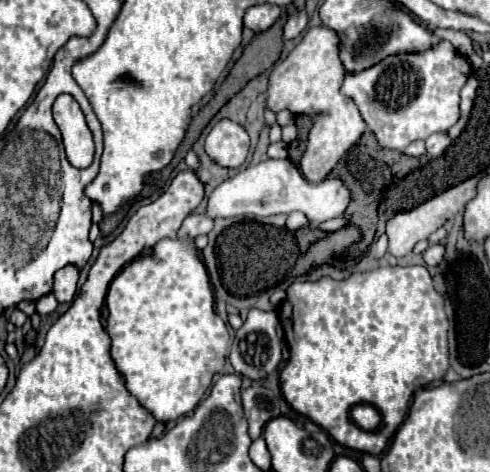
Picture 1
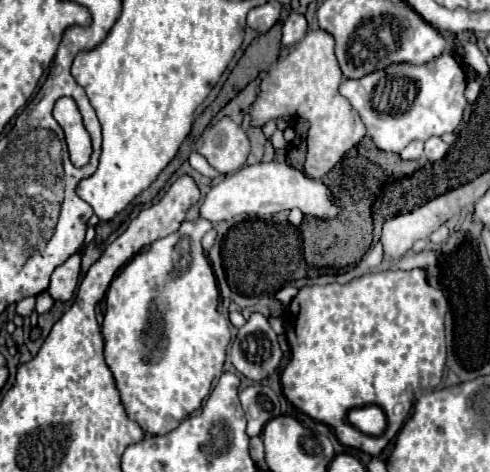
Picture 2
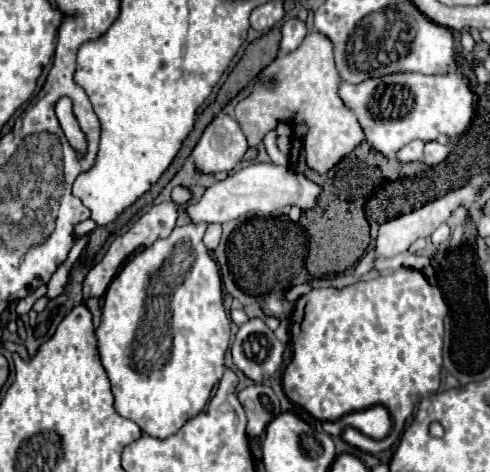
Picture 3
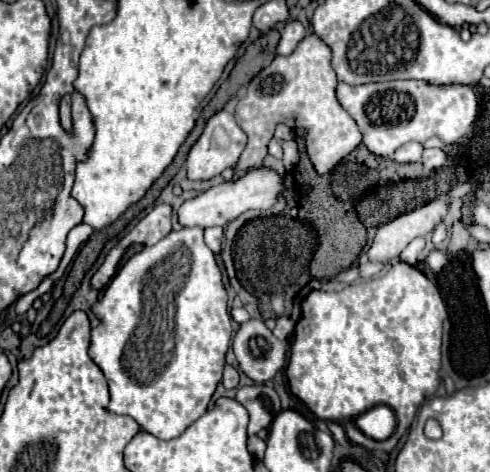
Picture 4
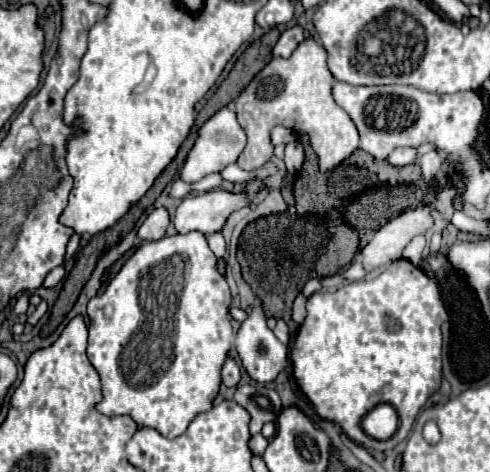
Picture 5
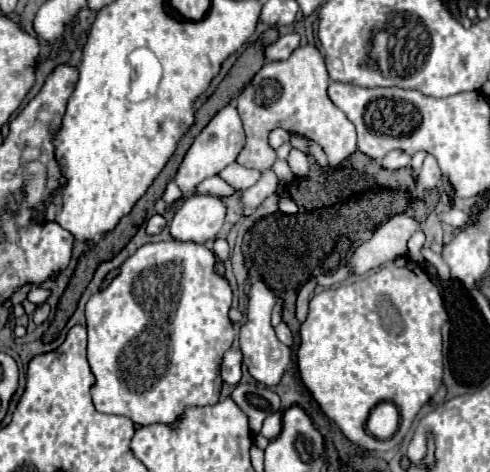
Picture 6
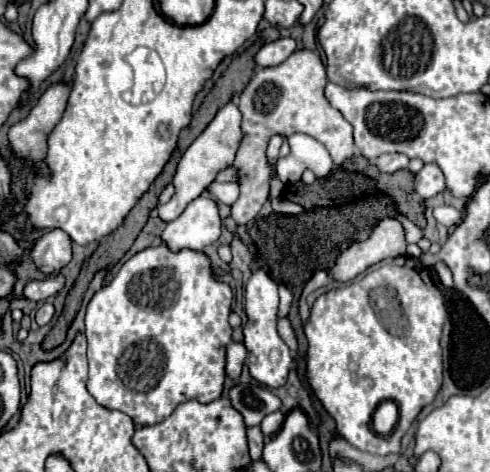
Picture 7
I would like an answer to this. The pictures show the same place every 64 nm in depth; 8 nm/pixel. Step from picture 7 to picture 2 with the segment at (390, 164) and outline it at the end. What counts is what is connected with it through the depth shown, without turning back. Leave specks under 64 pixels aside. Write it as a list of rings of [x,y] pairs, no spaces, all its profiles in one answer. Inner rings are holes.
[[[414,140],[414,142],[410,142],[410,144],[400,152],[400,156],[402,156],[404,160],[416,160],[416,158],[422,156],[422,152],[424,152],[424,142]]]

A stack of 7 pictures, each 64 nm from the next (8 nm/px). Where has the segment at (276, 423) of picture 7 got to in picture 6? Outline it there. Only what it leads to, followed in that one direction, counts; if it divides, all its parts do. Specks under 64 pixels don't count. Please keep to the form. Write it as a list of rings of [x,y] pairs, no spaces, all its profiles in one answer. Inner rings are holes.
[[[280,412],[268,416],[268,418],[264,420],[264,426],[262,426],[262,436],[266,436],[268,440],[274,438],[274,436],[278,436],[278,434],[280,434],[280,428],[282,428],[280,424],[282,424],[282,414],[280,414]]]

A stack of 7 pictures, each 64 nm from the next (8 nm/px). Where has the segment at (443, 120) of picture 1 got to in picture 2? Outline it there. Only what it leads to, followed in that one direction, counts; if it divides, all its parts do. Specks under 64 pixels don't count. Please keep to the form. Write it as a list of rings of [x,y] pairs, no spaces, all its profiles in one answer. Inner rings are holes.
[[[446,48],[436,60],[426,64],[388,64],[384,70],[376,70],[358,80],[346,78],[340,84],[340,94],[358,110],[368,136],[380,150],[400,152],[412,140],[428,140],[430,136],[454,132],[466,108],[464,88],[466,74],[452,50]]]

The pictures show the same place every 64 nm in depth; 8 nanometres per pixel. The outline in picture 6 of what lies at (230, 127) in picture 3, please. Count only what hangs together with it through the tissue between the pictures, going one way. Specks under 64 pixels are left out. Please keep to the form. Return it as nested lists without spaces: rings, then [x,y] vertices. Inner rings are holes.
[[[232,104],[224,106],[208,124],[206,128],[196,136],[194,144],[190,146],[182,166],[178,168],[178,174],[176,174],[176,184],[180,186],[180,190],[184,192],[184,196],[190,196],[194,194],[194,184],[202,182],[204,178],[208,176],[214,176],[218,174],[220,170],[224,170],[228,164],[232,164],[236,160],[236,156],[240,154],[240,150],[244,148],[244,142],[246,142],[246,136],[244,136],[244,130],[242,130],[242,122],[240,122],[240,116],[236,112],[236,108]]]

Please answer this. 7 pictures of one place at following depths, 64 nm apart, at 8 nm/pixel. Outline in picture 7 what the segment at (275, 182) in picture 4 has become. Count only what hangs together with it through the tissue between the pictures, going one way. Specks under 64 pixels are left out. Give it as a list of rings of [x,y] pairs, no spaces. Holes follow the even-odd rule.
[[[198,196],[176,220],[166,224],[162,240],[172,250],[204,250],[208,244],[214,244],[220,238],[220,226],[222,220],[218,204],[208,196]]]

